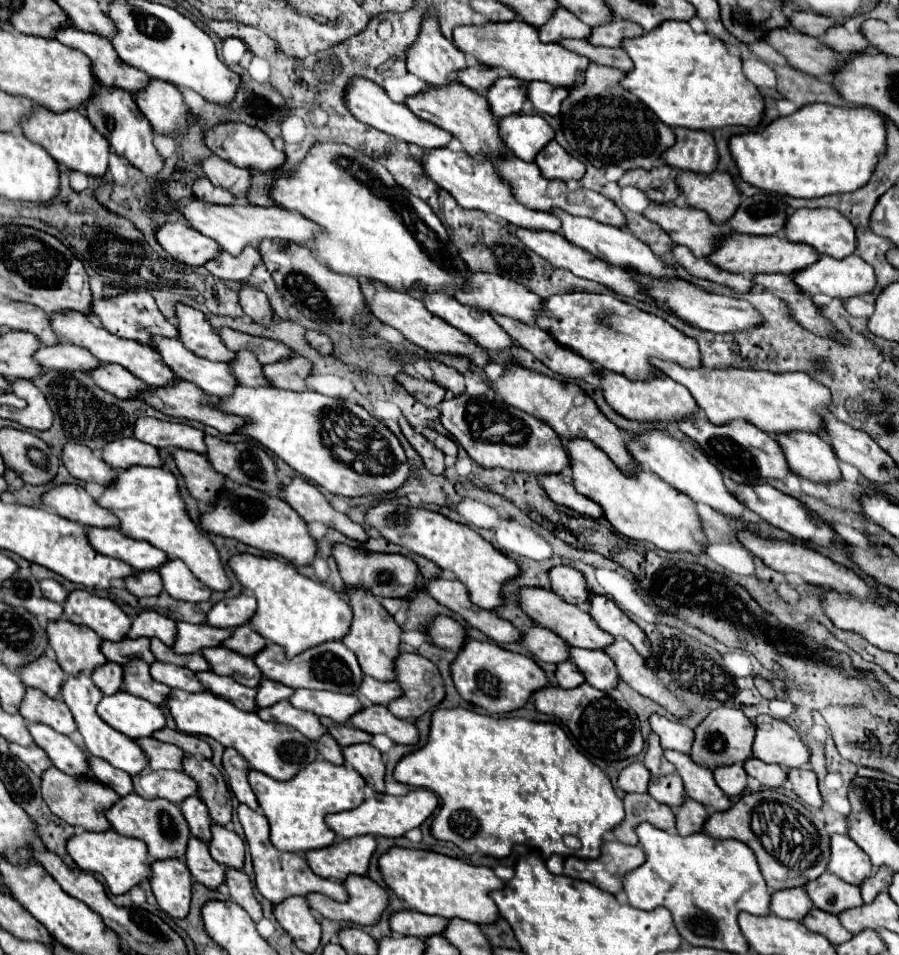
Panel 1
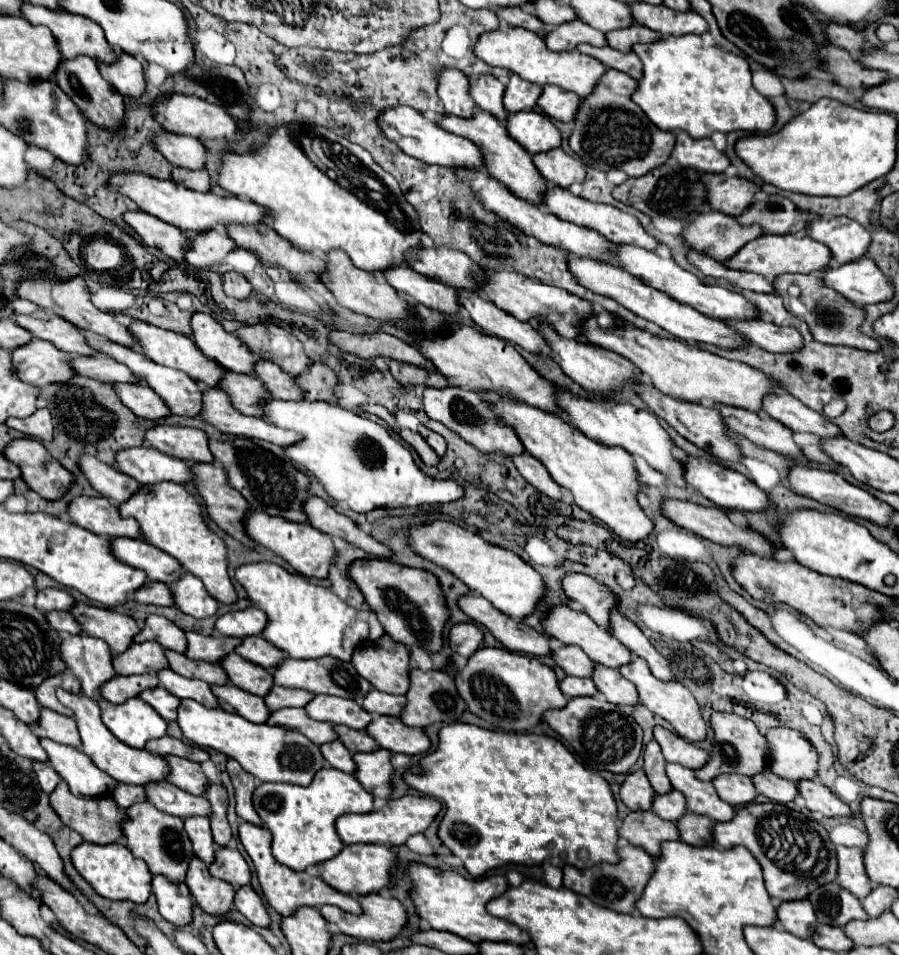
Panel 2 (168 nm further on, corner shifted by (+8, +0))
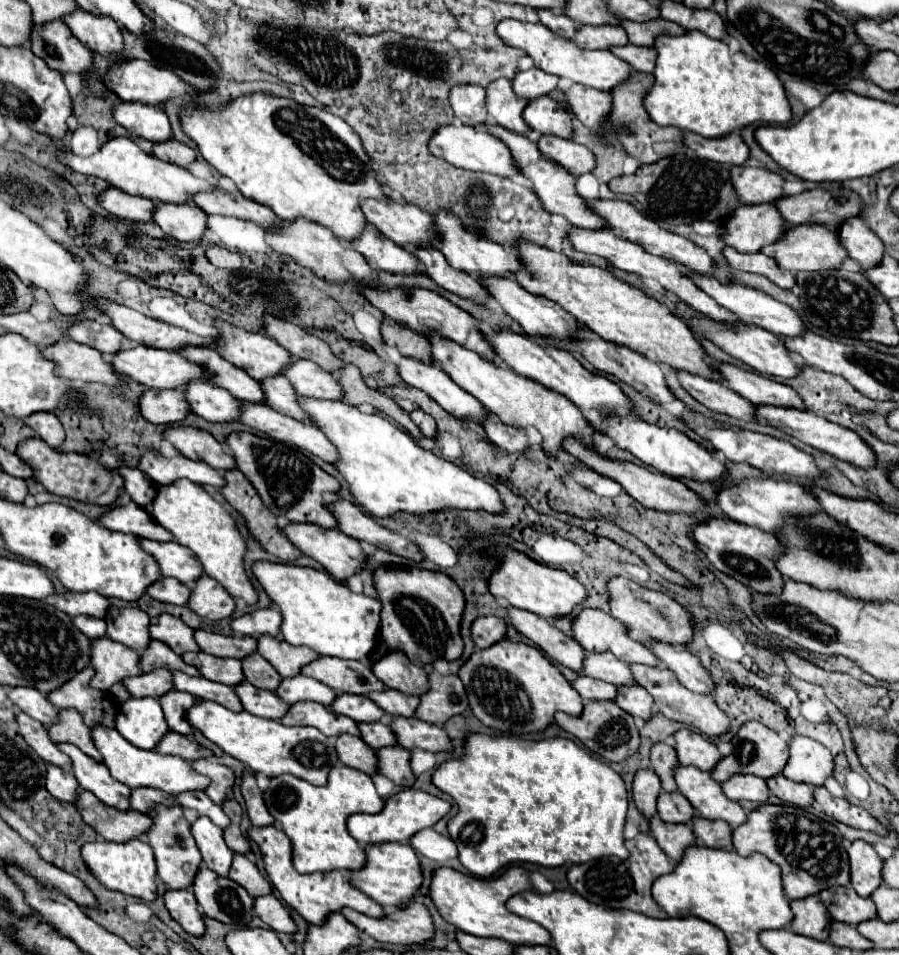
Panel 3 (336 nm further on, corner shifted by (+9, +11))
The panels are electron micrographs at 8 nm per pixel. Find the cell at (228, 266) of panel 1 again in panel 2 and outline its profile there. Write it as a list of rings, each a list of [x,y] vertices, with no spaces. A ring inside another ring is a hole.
[[[212,229],[192,239],[192,247],[186,253],[186,261],[198,269],[208,269],[208,267],[216,269],[224,263],[226,255],[234,249],[236,243],[232,243],[232,239],[224,231]]]

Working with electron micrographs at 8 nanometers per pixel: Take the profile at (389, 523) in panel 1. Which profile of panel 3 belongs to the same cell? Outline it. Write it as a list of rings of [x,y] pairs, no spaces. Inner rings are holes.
[[[501,546],[497,550],[499,550],[499,554],[497,554],[499,568],[489,580],[489,590],[495,598],[505,598],[513,608],[531,610],[533,614],[549,620],[549,618],[557,618],[557,616],[569,616],[573,612],[573,608],[587,598],[585,586],[579,580],[575,580],[571,574],[567,574],[565,570],[549,568],[549,566],[539,564],[539,562],[527,558],[525,554],[505,548],[505,546]]]

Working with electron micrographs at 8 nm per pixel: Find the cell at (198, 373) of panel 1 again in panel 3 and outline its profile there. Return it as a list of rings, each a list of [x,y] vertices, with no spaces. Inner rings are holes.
[[[271,376],[271,378],[263,380],[261,386],[267,396],[267,404],[273,410],[287,414],[299,422],[313,424],[311,416],[307,416],[307,412],[303,412],[303,408],[299,408],[299,394],[295,392],[293,384],[285,376]]]

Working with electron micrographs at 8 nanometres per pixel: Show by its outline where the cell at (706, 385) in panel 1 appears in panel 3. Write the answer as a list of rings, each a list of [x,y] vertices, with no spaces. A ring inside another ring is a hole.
[[[519,240],[517,252],[519,260],[523,260],[527,268],[523,268],[523,272],[515,272],[515,280],[519,280],[519,284],[529,292],[557,302],[563,310],[567,310],[603,340],[625,346],[647,356],[649,360],[667,364],[673,370],[685,370],[723,384],[723,380],[717,378],[717,372],[707,362],[703,346],[693,338],[687,324],[681,322],[667,306],[647,296],[643,290],[627,284],[621,278],[615,278],[603,268],[573,262],[565,254],[553,252],[535,242]]]

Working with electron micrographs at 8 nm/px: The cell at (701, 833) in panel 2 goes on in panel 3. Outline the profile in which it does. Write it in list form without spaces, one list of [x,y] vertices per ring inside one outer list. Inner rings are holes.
[[[693,818],[693,832],[697,836],[697,842],[707,848],[719,848],[719,850],[733,850],[731,844],[731,826],[723,820],[707,820],[707,818]]]

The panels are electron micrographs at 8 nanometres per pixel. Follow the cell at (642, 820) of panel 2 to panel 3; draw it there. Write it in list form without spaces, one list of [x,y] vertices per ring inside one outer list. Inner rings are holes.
[[[653,816],[651,820],[651,832],[661,846],[661,850],[677,864],[683,858],[683,852],[689,846],[695,846],[695,834],[687,824],[667,824],[659,816]]]

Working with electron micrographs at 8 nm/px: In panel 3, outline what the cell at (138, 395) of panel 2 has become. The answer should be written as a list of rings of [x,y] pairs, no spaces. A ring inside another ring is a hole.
[[[147,390],[139,406],[143,418],[153,424],[177,424],[191,412],[183,390]]]

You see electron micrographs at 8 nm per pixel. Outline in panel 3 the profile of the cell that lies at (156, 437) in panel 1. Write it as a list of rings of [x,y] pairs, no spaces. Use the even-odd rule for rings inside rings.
[[[177,426],[165,432],[165,440],[169,440],[183,456],[189,456],[191,460],[207,462],[211,468],[217,470],[235,468],[235,458],[231,454],[225,454],[223,446],[215,442],[215,438],[209,432]]]

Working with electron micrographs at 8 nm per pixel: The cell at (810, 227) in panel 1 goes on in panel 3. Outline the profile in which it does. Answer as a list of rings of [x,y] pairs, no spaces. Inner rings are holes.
[[[849,218],[839,230],[839,238],[841,244],[847,248],[849,256],[863,270],[871,270],[883,260],[883,242],[861,218]]]

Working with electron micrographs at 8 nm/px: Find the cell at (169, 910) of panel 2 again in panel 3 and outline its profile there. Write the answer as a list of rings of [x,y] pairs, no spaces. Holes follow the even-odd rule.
[[[167,890],[165,906],[171,918],[179,922],[187,934],[197,936],[197,938],[205,934],[203,914],[197,910],[197,900],[191,890]]]

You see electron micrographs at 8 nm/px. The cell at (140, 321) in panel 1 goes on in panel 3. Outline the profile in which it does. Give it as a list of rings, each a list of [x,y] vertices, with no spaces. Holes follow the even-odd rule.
[[[183,348],[179,354],[187,356],[187,360],[201,364],[209,374],[213,374],[213,382],[225,390],[229,390],[237,400],[247,400],[253,404],[263,404],[263,388],[259,382],[247,376],[241,368],[227,362],[213,348]]]

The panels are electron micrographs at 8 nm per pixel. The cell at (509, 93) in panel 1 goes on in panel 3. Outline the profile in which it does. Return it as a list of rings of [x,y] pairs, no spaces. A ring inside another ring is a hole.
[[[531,68],[527,72],[517,72],[517,76],[513,78],[513,90],[517,96],[533,100],[555,90],[557,82],[559,82],[557,76],[547,74],[539,68]]]

